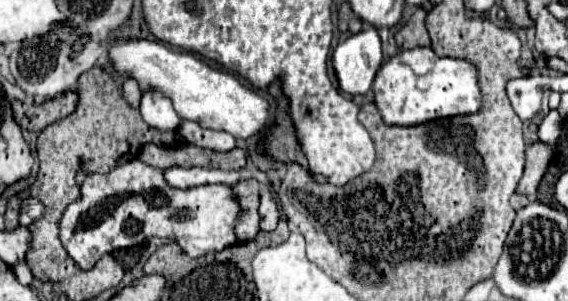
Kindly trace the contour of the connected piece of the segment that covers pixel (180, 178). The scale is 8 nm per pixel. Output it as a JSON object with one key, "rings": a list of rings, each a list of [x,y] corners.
{"rings":[[[169,168],[165,170],[165,178],[169,184],[181,190],[205,186],[205,184],[227,184],[233,186],[239,182],[239,172],[225,172],[217,168]]]}

